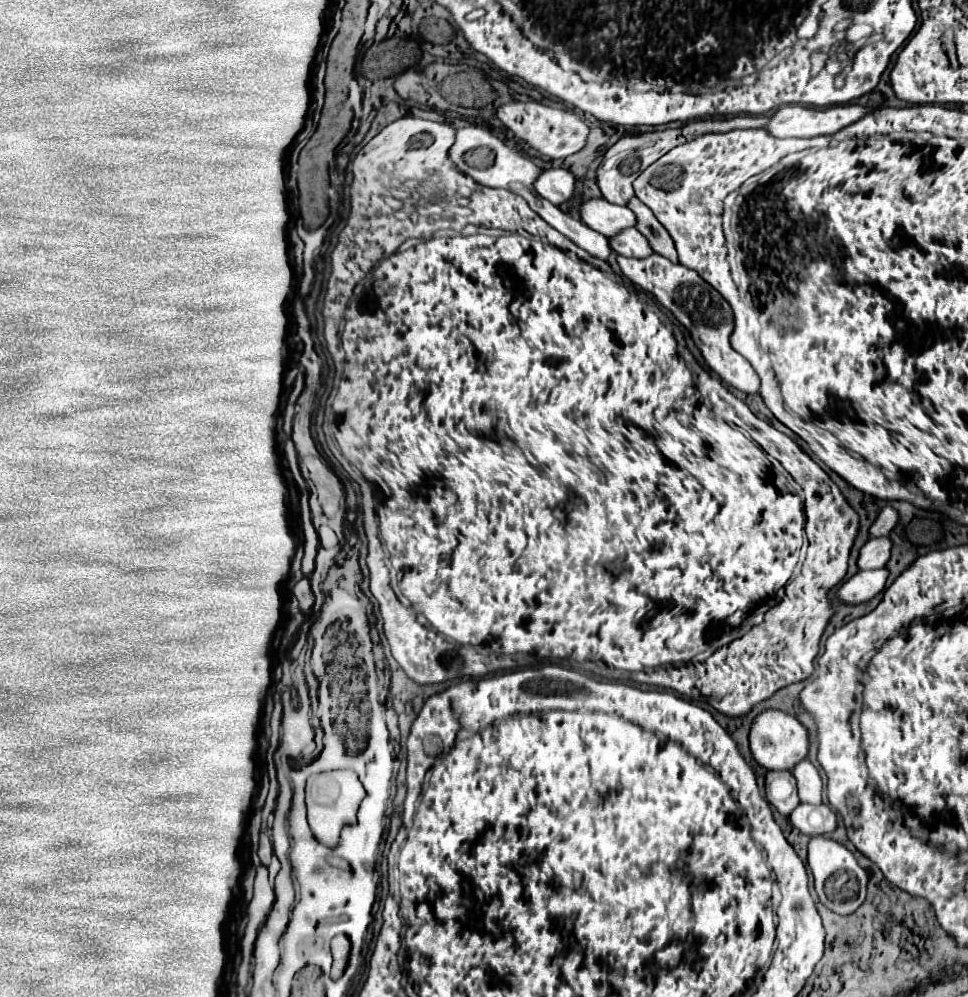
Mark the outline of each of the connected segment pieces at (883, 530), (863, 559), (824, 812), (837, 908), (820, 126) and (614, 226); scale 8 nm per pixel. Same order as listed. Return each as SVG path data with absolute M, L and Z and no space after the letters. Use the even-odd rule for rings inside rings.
M884 507L870 527L870 537L888 535L894 529L894 523L898 523L898 511L894 511L894 507Z
M890 537L870 539L860 551L858 567L860 569L880 569L880 567L884 567L890 559L890 545L892 545Z
M800 803L792 811L790 821L796 829L800 829L806 835L830 835L836 831L838 825L836 813L828 805L808 805L808 803Z
M814 837L808 845L808 865L814 875L814 887L822 905L838 915L852 915L866 899L868 873L856 863L854 855L828 837Z
M856 103L834 105L834 107L826 107L826 109L784 105L772 115L766 129L774 137L834 135L842 127L848 127L850 123L856 123L858 119L870 115L870 111L874 111L874 109L856 105Z
M590 199L580 209L582 221L594 231L612 237L624 231L624 227L634 227L636 215L622 205L608 203L606 199Z

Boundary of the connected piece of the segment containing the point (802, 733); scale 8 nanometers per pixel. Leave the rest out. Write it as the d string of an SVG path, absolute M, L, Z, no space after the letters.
M770 709L754 719L750 729L750 749L754 759L768 771L792 771L794 765L798 765L802 759L808 759L810 733L796 717Z

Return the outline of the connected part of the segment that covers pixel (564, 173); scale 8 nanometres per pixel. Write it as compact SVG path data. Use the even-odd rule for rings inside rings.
M546 169L534 183L540 197L562 205L576 195L576 177L568 169Z

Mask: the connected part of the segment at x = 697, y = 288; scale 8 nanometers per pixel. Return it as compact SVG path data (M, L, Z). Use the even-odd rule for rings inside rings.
M650 255L646 259L628 259L628 257L618 257L618 265L622 273L648 293L652 293L660 305L664 305L668 311L674 313L674 317L692 333L692 339L702 351L702 357L710 365L712 371L716 371L724 383L748 393L748 395L758 395L760 393L760 379L756 371L750 367L750 363L734 351L730 343L730 335L734 331L734 313L732 307L710 287L698 273L692 269L686 269L684 265L674 265L662 255Z

